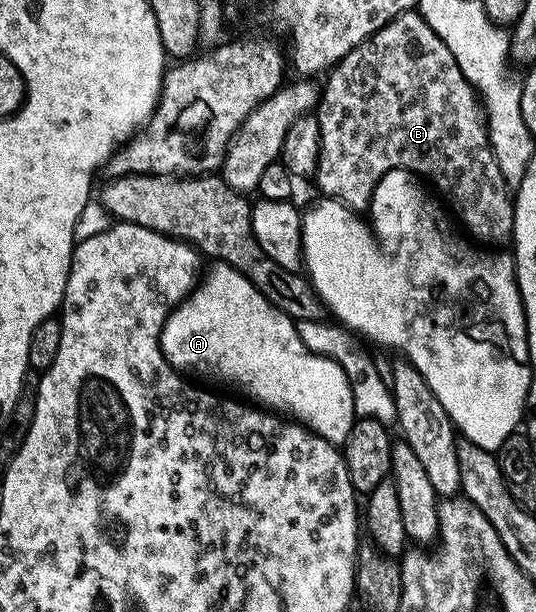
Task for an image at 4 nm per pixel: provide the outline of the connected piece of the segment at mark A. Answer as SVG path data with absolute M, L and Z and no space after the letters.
M219 260L213 261L211 265L209 270L207 267L203 271L192 293L179 306L175 306L164 321L160 347L166 361L181 376L231 392L269 412L291 416L328 442L343 444L357 419L350 380L344 369L333 358L306 348L304 338L298 336L294 319L270 304L270 300L266 300L266 296L262 296L262 292L258 292L258 288L254 288L246 276L242 276L242 272Z

